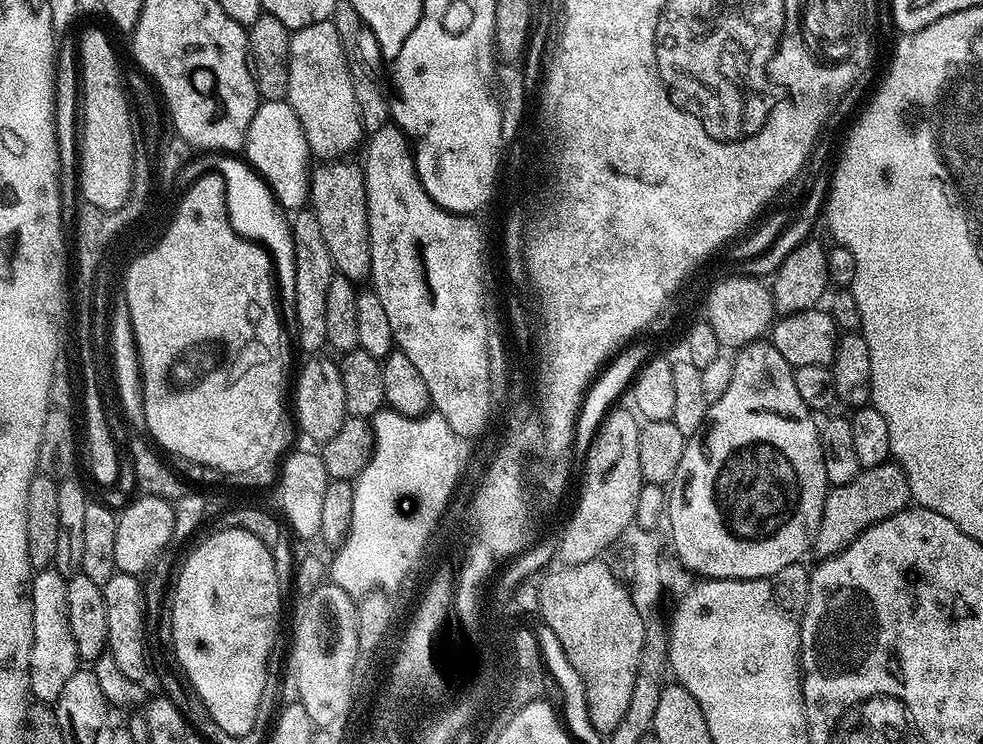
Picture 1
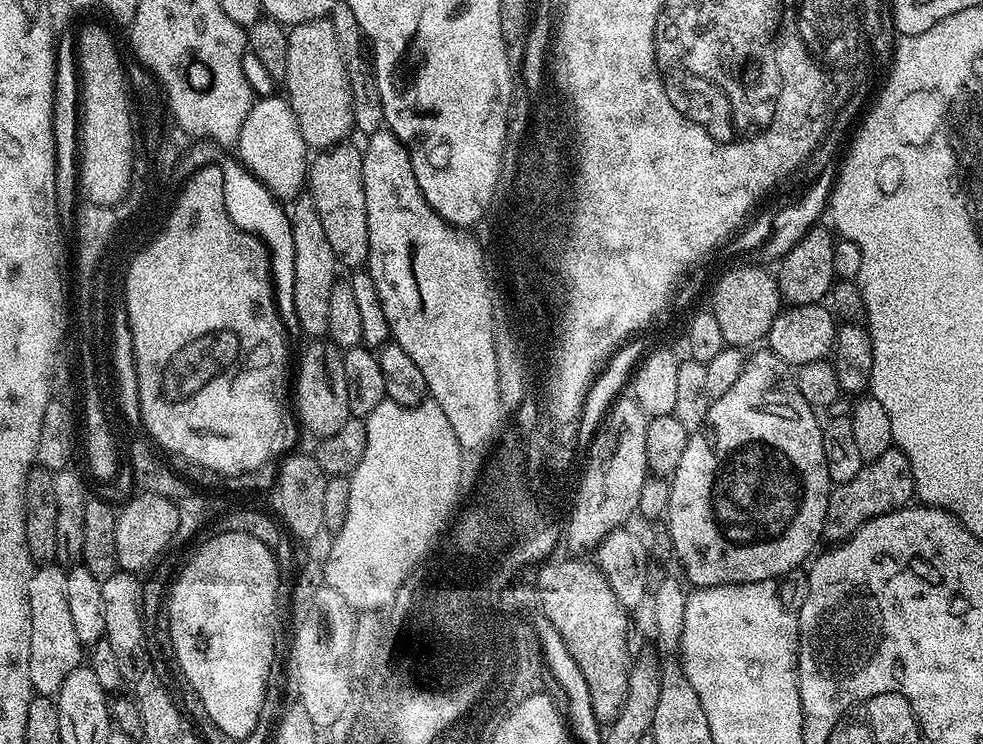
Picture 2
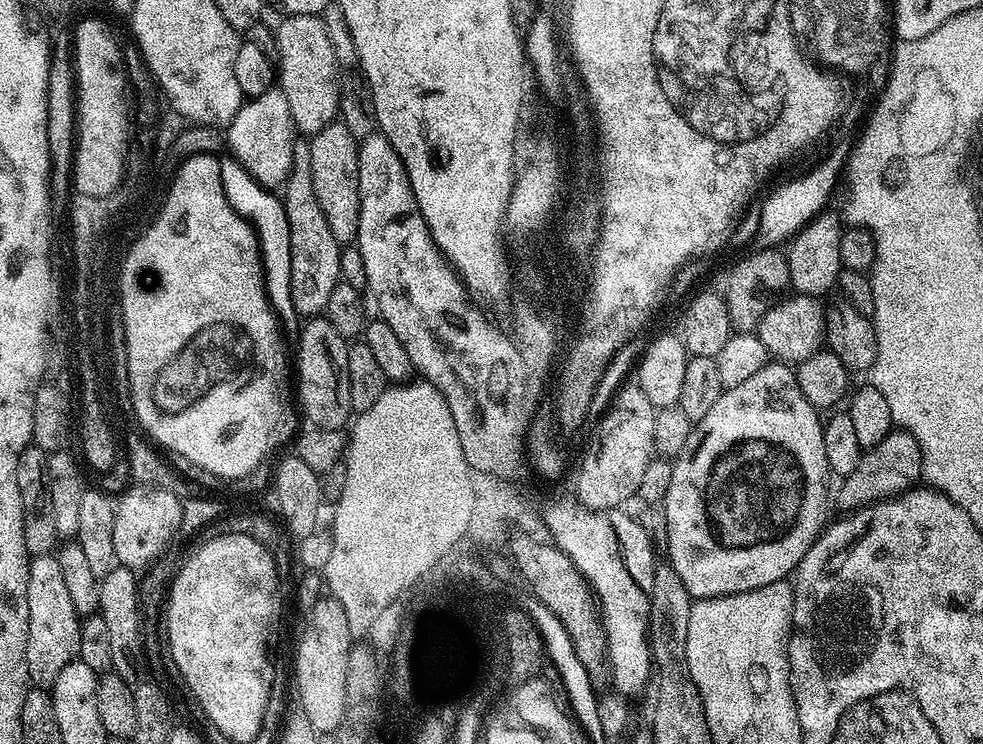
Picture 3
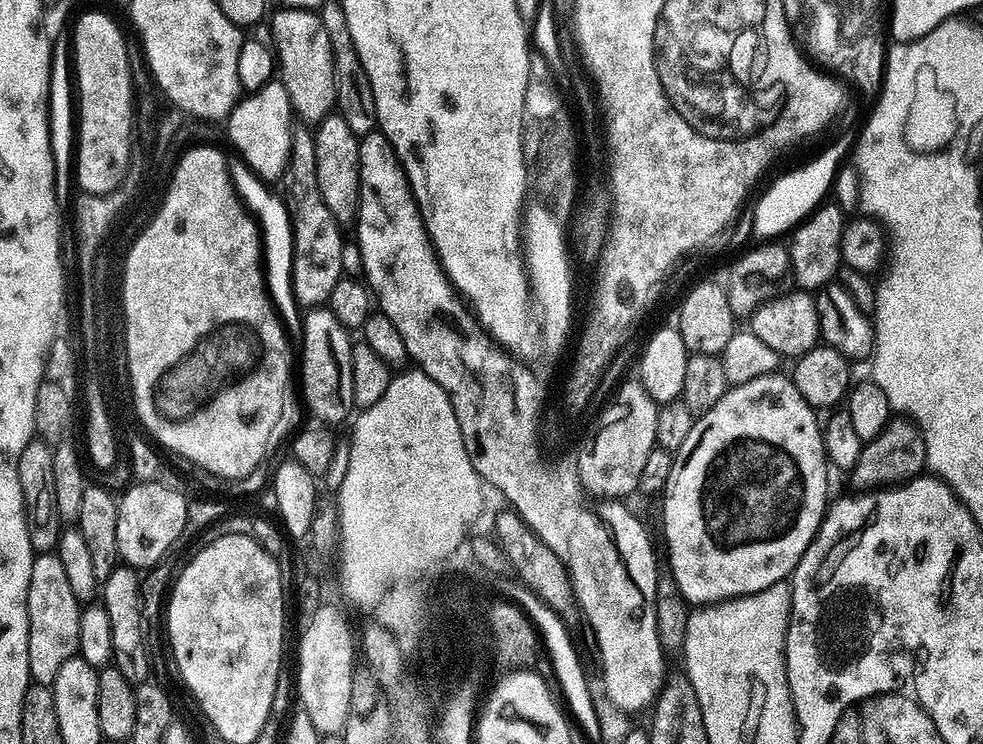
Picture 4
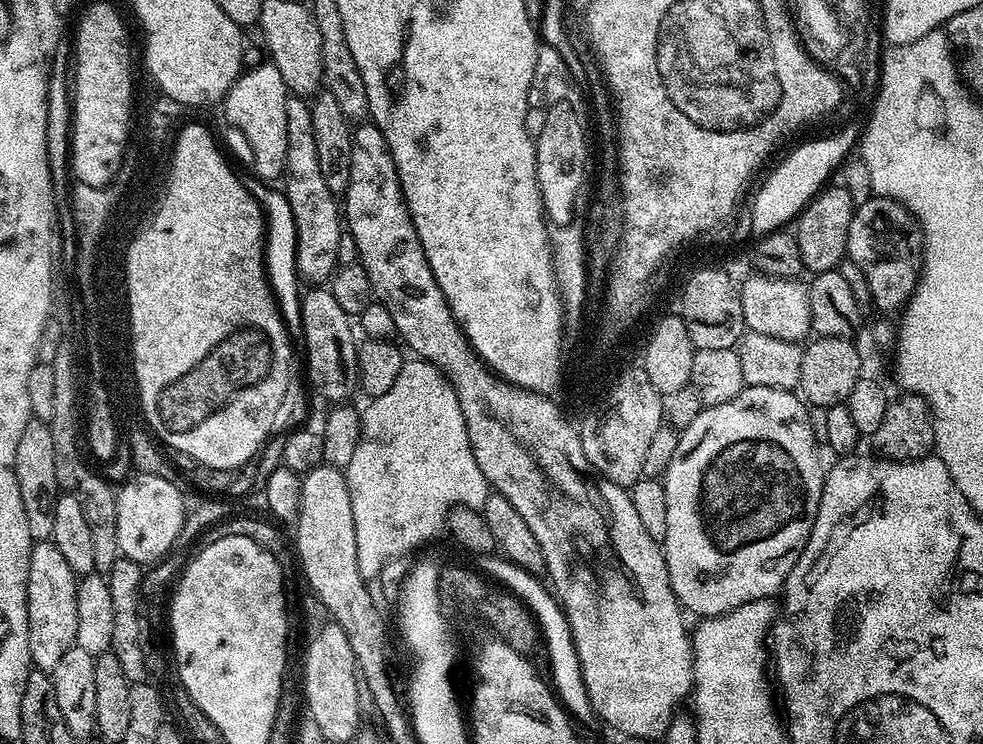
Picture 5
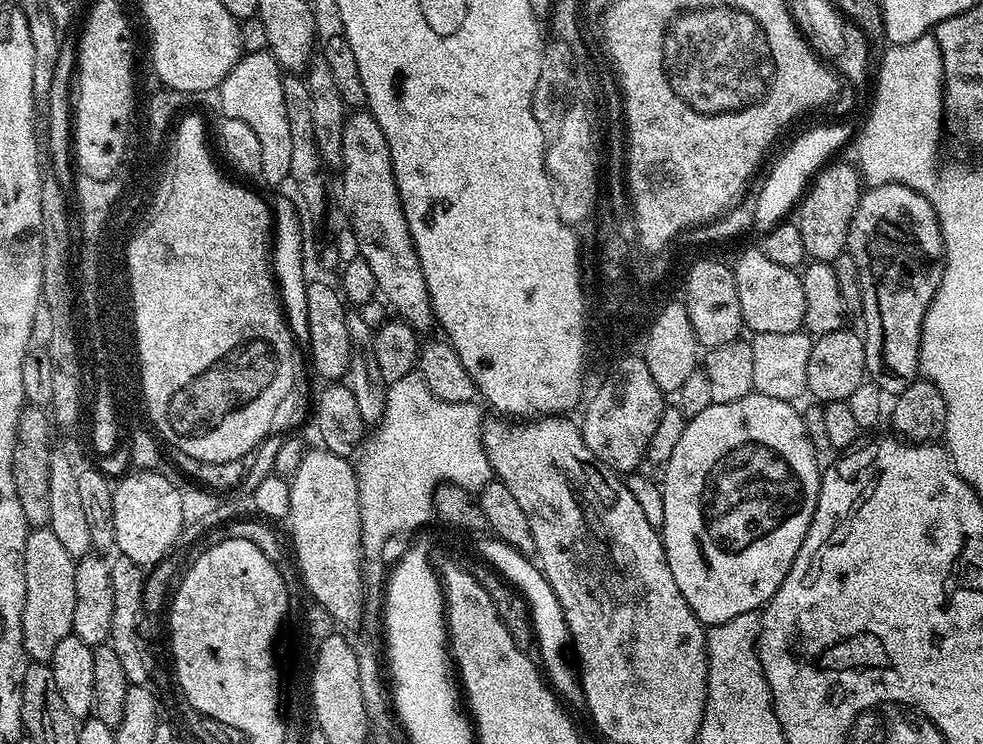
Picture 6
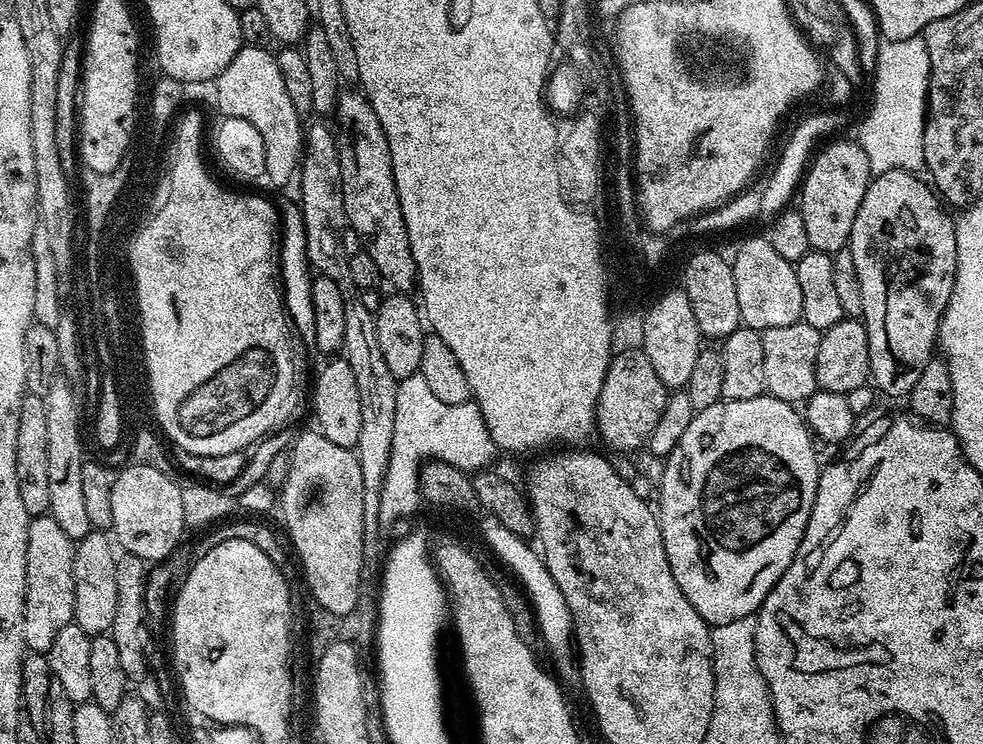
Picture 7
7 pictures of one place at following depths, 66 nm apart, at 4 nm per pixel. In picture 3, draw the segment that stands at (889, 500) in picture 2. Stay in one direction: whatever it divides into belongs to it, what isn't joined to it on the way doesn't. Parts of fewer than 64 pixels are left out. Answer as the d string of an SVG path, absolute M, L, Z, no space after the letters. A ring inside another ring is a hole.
M893 430L878 442L878 446L867 449L861 455L854 474L843 477L840 488L840 504L844 510L865 508L880 500L890 500L911 488L917 487L922 476L922 450L911 434L903 430Z

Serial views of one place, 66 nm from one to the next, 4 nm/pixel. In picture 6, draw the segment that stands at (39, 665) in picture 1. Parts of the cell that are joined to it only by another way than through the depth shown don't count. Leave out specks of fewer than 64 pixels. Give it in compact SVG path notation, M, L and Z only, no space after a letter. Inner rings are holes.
M49 528L31 529L24 551L26 602L22 610L24 655L32 662L51 661L58 642L72 635L74 622L74 570L76 560Z

